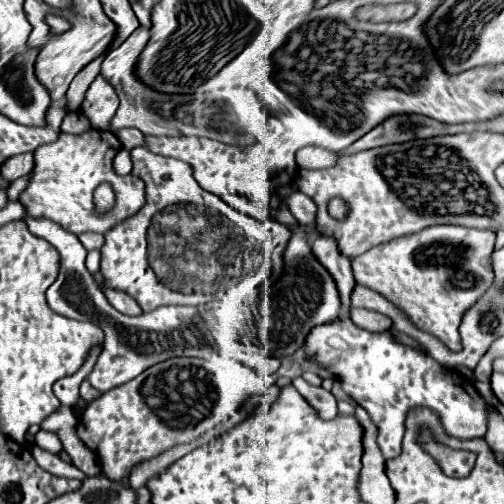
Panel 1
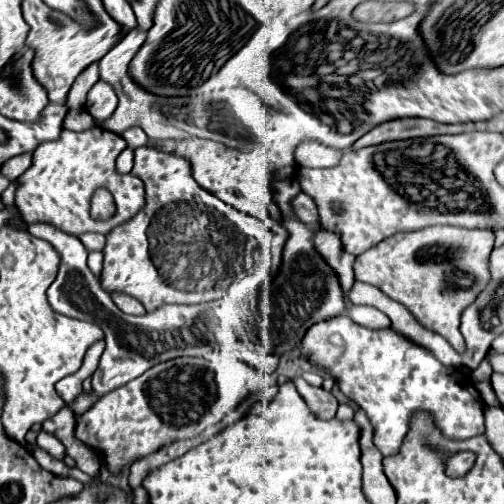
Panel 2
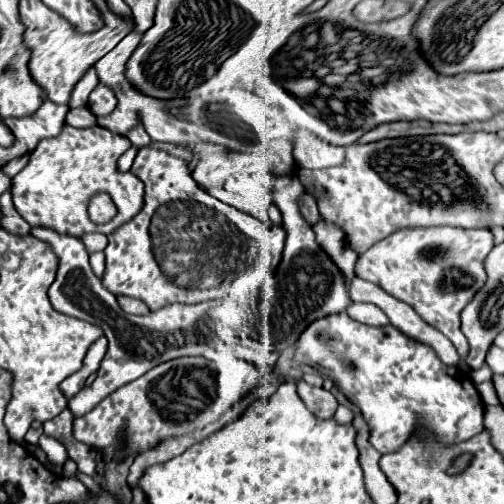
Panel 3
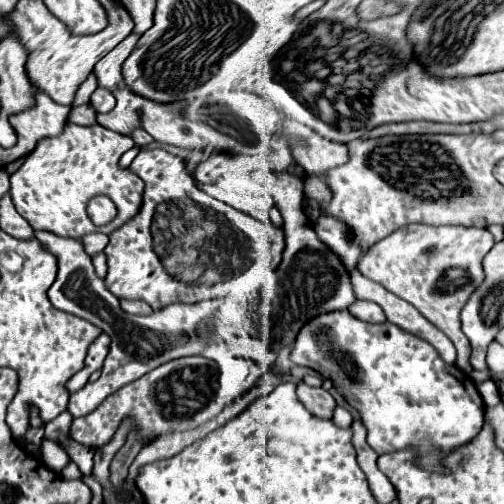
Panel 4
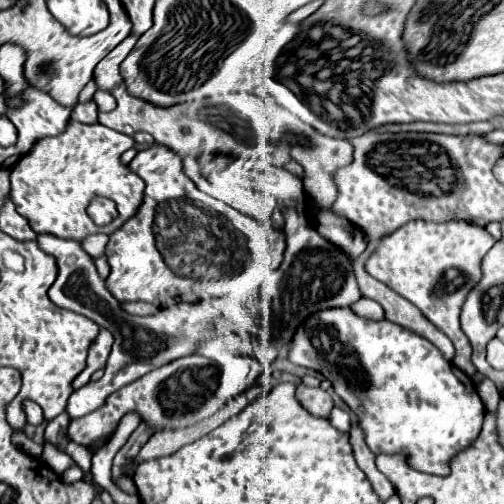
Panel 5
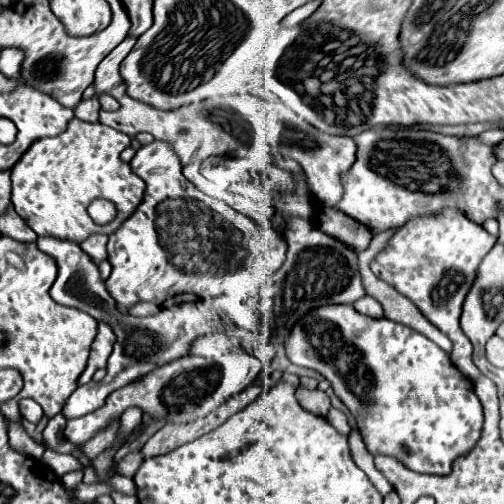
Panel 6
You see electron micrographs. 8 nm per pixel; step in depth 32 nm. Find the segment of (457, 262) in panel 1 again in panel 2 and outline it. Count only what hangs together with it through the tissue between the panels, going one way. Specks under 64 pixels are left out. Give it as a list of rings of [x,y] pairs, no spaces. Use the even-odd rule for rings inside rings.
[[[428,226],[414,232],[398,232],[366,254],[360,254],[354,262],[354,274],[358,280],[380,288],[396,302],[408,306],[426,328],[440,332],[462,354],[466,342],[458,330],[460,314],[490,280],[488,256],[492,248],[492,230]]]

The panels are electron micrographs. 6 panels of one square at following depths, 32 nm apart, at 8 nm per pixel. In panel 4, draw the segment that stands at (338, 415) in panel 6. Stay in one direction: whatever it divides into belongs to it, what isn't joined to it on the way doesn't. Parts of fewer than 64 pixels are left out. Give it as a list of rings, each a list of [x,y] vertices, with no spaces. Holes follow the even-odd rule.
[[[338,406],[338,408],[334,410],[332,422],[334,422],[338,428],[350,428],[350,424],[352,424],[352,416],[350,416],[348,410],[344,410],[344,408]]]

